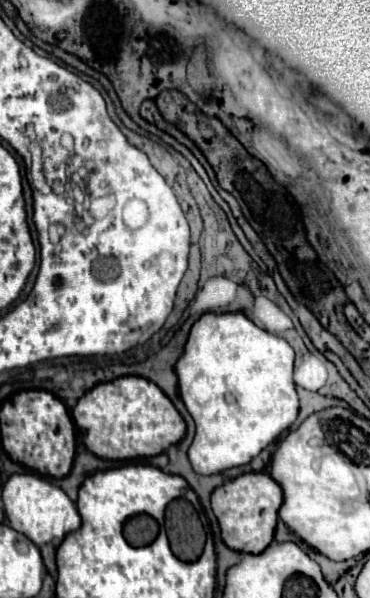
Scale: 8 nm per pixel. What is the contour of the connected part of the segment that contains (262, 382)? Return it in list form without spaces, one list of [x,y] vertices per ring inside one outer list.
[[[242,311],[204,313],[190,329],[184,353],[174,365],[180,397],[196,423],[188,459],[198,475],[214,475],[250,463],[268,443],[278,439],[298,417],[298,395],[292,381],[294,349],[286,339],[256,327]]]

